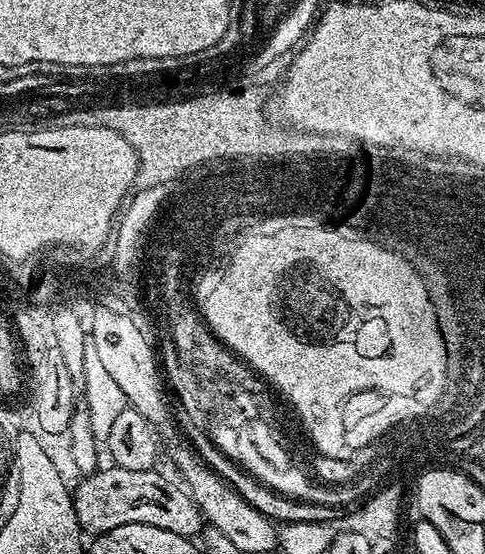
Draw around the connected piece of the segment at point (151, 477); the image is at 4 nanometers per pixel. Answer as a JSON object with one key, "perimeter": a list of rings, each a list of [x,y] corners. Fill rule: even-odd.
{"perimeter":[[[116,466],[102,467],[100,470],[94,470],[79,481],[72,489],[71,495],[73,505],[75,506],[75,518],[79,522],[82,533],[96,538],[102,532],[115,530],[115,526],[131,526],[132,524],[142,524],[143,526],[159,526],[159,530],[171,530],[171,534],[179,534],[190,538],[196,537],[202,531],[202,527],[197,525],[197,519],[202,516],[193,516],[193,512],[185,512],[181,516],[181,504],[185,504],[185,497],[189,495],[187,491],[181,496],[185,488],[180,483],[172,484],[165,476],[160,476],[160,471],[154,470],[123,470]]]}

